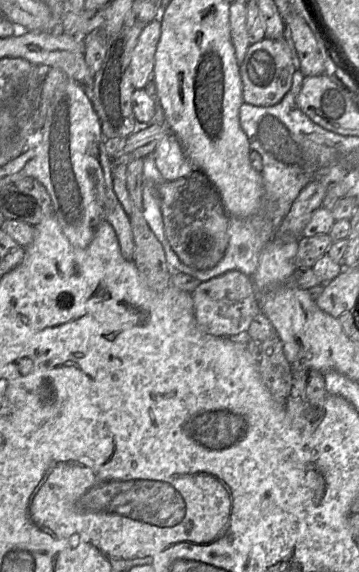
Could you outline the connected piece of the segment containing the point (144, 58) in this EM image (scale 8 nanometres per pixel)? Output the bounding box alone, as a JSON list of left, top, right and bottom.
[129,18,160,89]

